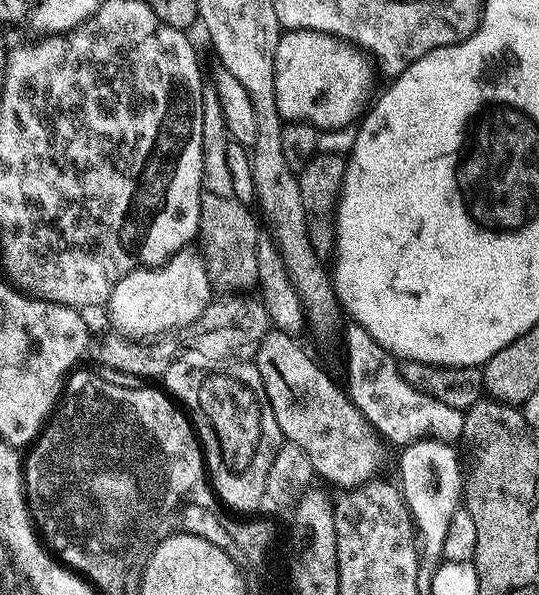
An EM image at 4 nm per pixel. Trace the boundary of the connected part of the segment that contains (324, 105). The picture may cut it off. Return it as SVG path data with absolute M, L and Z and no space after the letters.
M291 30L282 33L279 44L275 44L275 52L273 53L273 88L275 94L275 104L277 105L277 115L286 123L291 122L307 122L310 126L316 126L318 131L323 130L340 130L342 126L350 125L358 117L359 110L364 111L369 98L369 68L365 64L364 57L356 58L336 37L327 34L317 34L314 30Z

